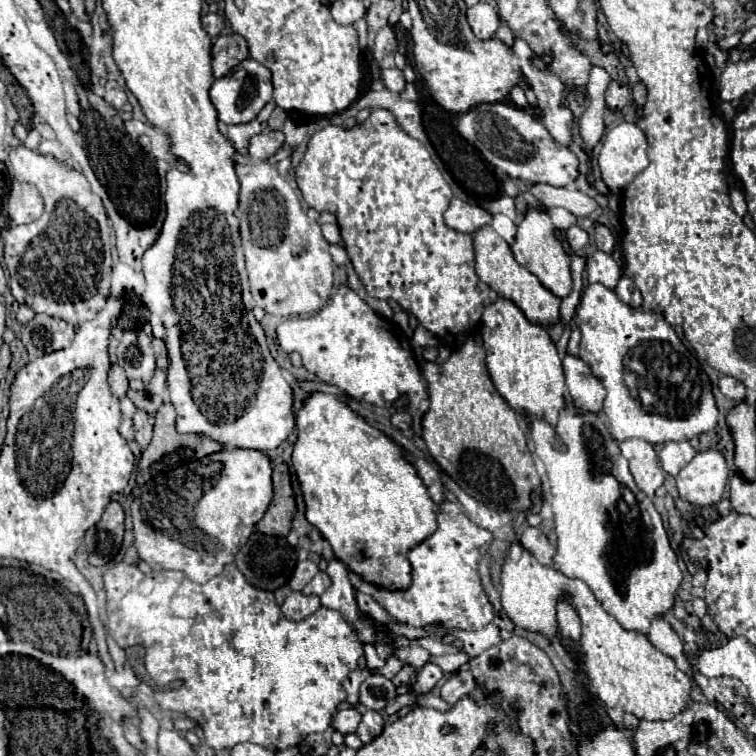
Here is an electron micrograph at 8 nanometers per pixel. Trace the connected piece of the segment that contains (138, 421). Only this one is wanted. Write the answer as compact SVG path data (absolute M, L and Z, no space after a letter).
M137 410L137 414L133 416L135 422L135 442L139 444L139 448L147 448L147 444L151 442L151 432L153 432L153 424L147 412Z

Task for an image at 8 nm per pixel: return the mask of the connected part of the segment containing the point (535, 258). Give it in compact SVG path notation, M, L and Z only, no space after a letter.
M551 208L545 212L529 210L521 224L517 226L517 238L513 244L513 256L515 260L527 268L531 274L539 278L539 282L557 298L565 298L572 289L572 277L570 271L570 256L565 254L561 242L555 238L555 230L567 230L575 224L575 216L567 212L565 208Z

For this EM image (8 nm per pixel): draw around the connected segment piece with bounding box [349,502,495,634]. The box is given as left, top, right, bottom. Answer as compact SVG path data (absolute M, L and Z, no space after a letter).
M443 502L437 516L439 528L425 542L409 552L413 566L413 582L409 590L379 590L363 582L357 574L349 574L351 584L365 594L371 594L397 624L425 628L427 632L447 634L451 630L479 630L493 622L493 606L487 600L477 576L477 566L489 557L492 536L477 528L459 504Z

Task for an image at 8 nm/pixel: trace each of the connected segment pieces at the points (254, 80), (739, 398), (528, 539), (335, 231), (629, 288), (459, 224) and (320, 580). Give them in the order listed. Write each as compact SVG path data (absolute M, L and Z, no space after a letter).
M247 58L237 68L233 68L223 78L217 78L209 90L211 102L217 110L217 118L223 124L245 124L257 118L261 108L271 102L273 98L273 86L271 86L271 72L261 66L259 62Z
M719 374L719 390L721 390L727 398L731 398L731 400L735 400L735 402L743 402L743 400L745 400L745 386L743 386L739 380L731 378L731 376Z
M527 528L521 534L521 546L525 550L529 550L543 566L551 566L553 564L553 556L555 556L555 546L549 544L547 536L539 530L539 528Z
M321 224L321 234L323 234L323 238L327 240L327 242L331 242L331 244L337 244L339 242L339 228L335 226L335 224Z
M623 276L621 280L619 280L619 284L617 284L617 288L615 288L615 294L625 302L625 304L631 304L631 298L633 298L633 292L635 292L635 286L633 286L633 282L627 278L627 276Z
M453 198L449 208L443 214L443 220L445 220L447 228L453 228L457 232L473 234L479 228L487 226L491 222L491 216L489 216L489 212L485 212L479 206L471 206L471 204L467 204L459 198Z
M321 574L321 576L313 578L313 582L303 588L303 592L305 592L305 594L319 594L319 592L323 592L327 586L329 586L329 580L327 580L325 574Z

